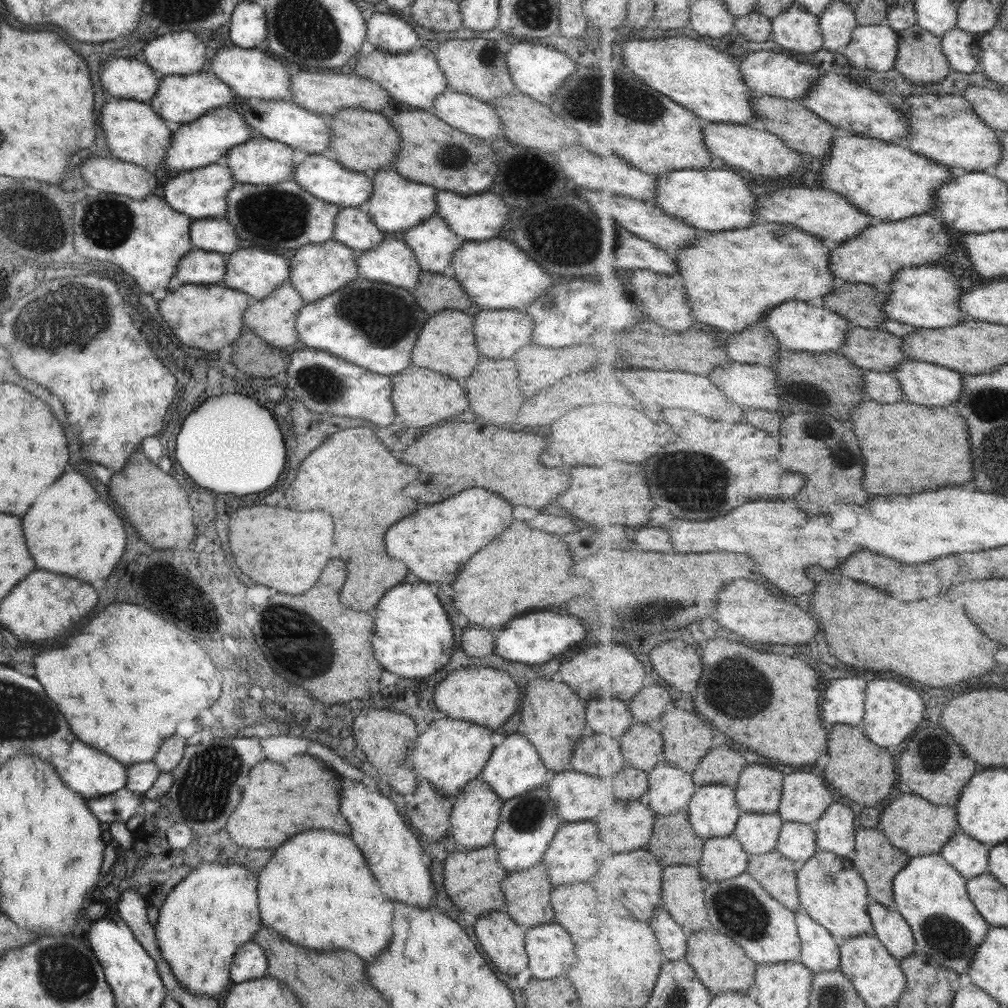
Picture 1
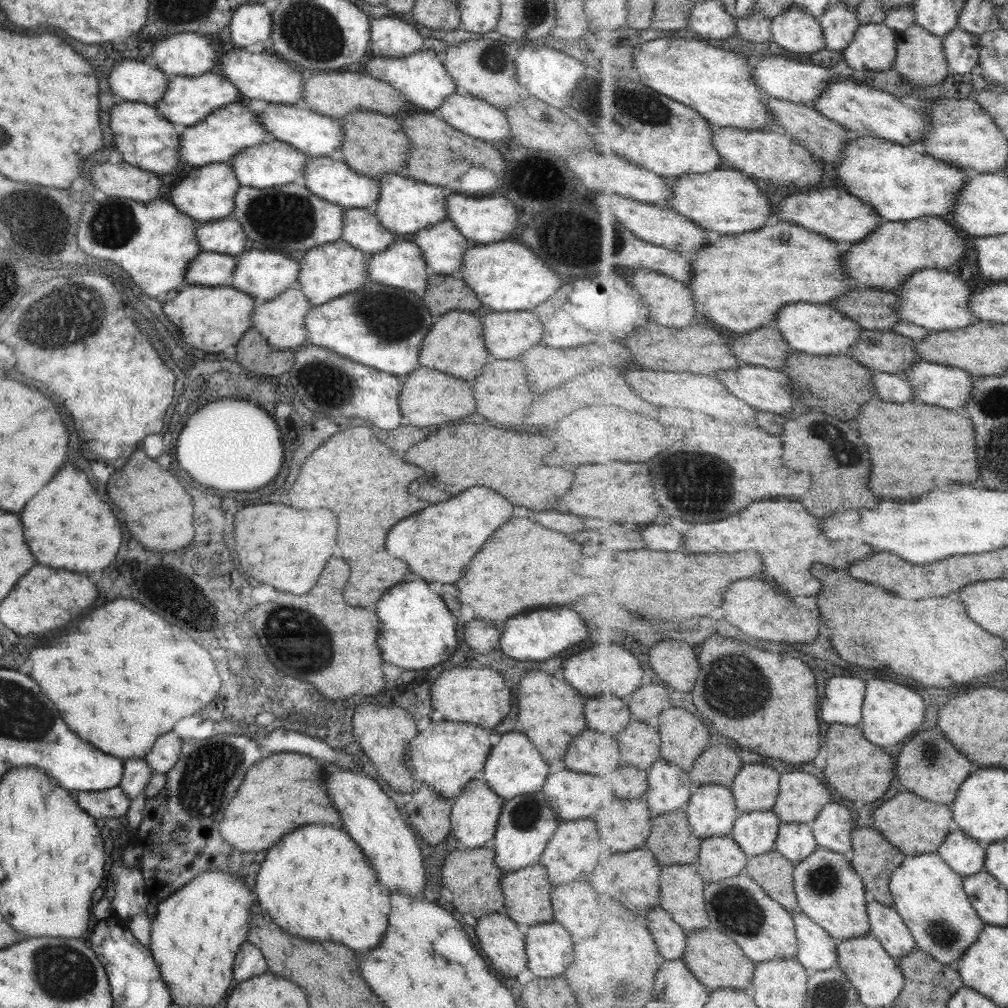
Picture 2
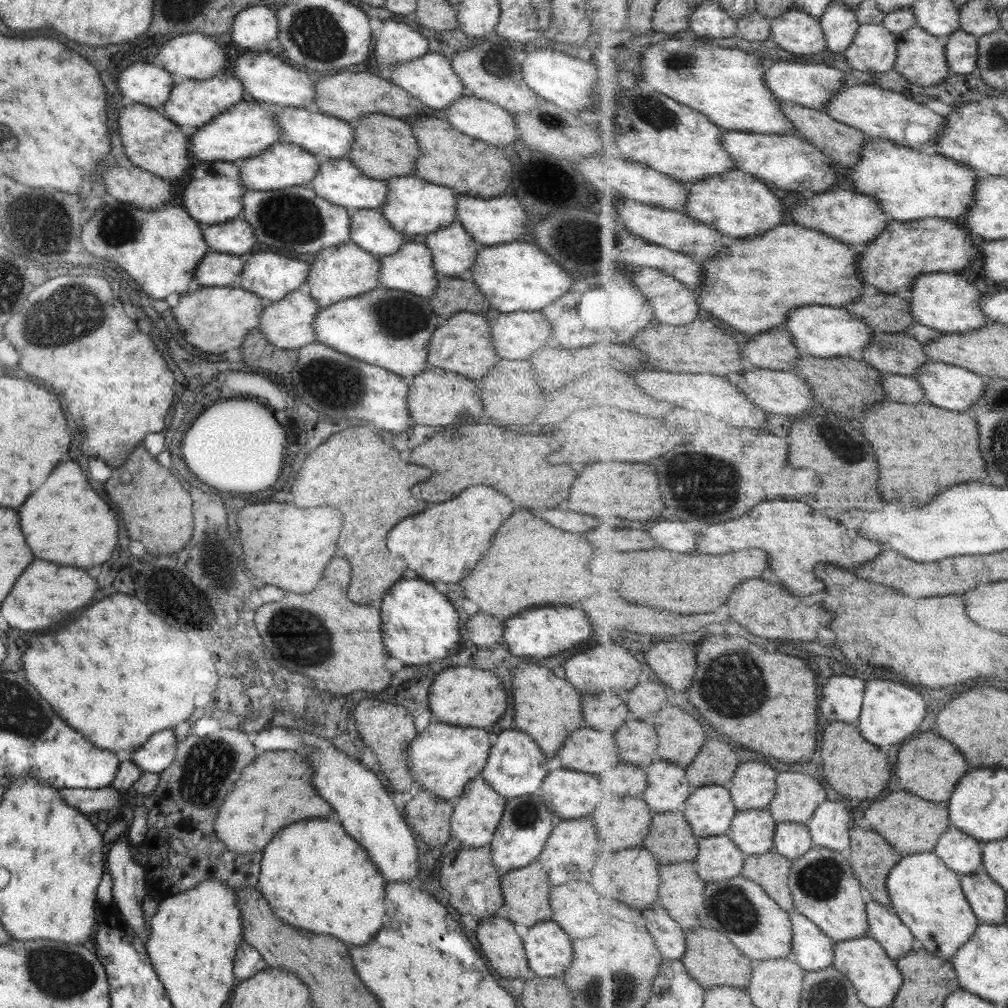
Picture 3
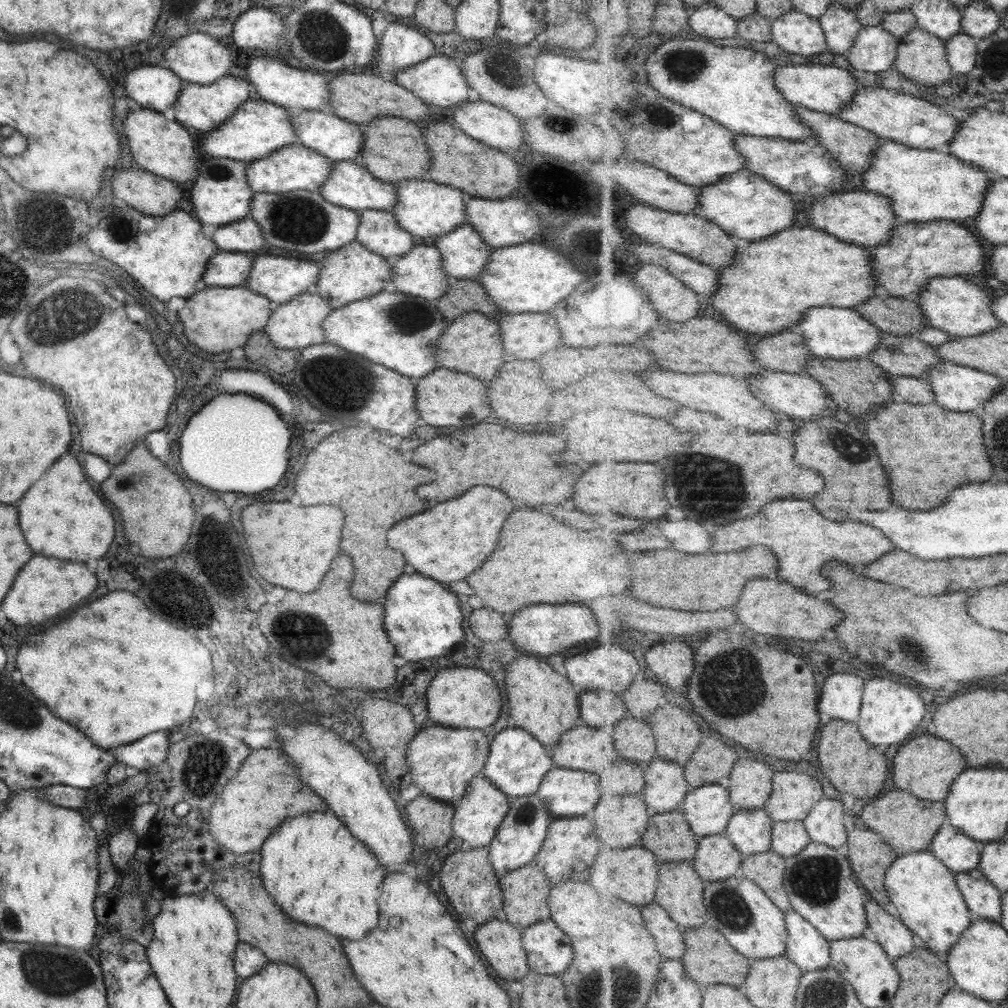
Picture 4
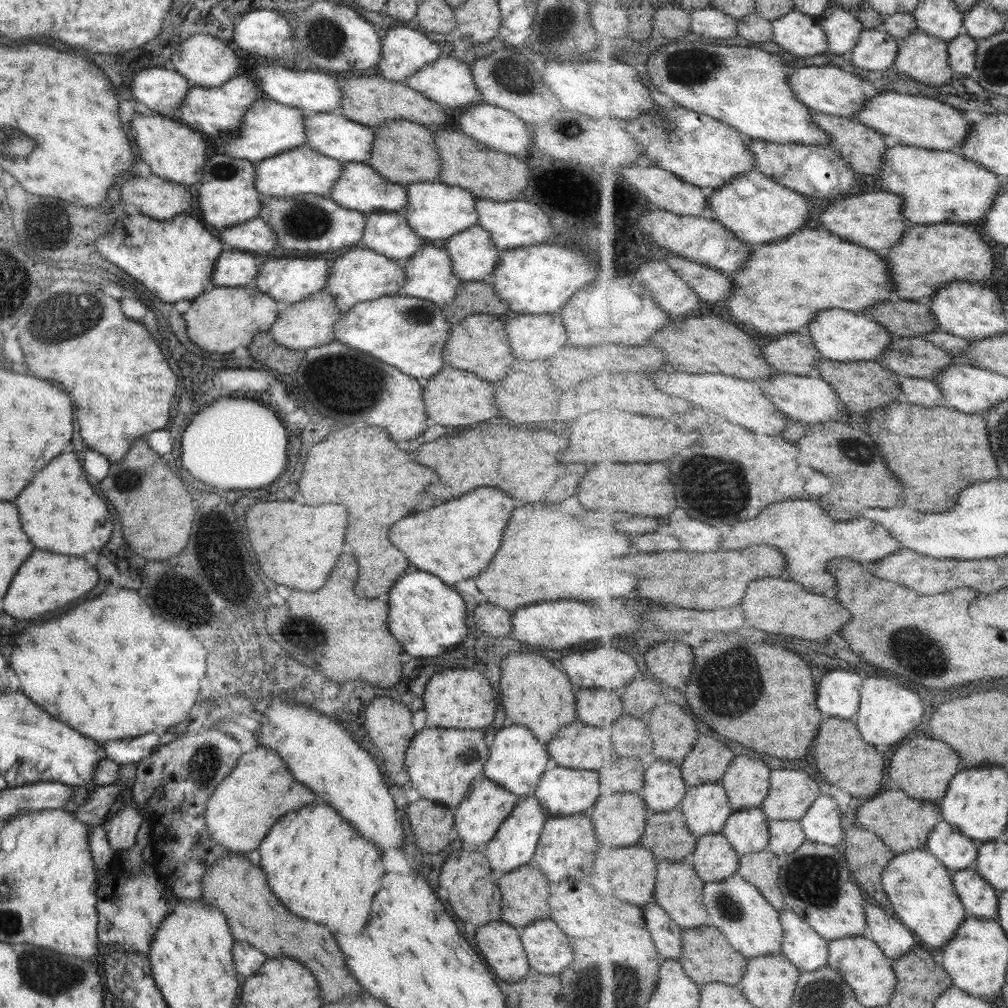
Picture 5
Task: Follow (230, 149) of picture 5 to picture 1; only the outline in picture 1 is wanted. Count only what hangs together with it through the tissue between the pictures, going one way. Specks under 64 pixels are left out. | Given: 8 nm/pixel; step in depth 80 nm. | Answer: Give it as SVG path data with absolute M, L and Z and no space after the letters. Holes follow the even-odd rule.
M223 105L212 108L197 120L181 124L172 133L171 145L167 149L163 162L159 166L155 166L153 172L156 173L157 169L161 172L167 170L190 171L208 164L221 163L232 146L244 144L248 138L253 136L256 136L255 131L247 126L247 123L241 117L241 113L236 111L233 106Z

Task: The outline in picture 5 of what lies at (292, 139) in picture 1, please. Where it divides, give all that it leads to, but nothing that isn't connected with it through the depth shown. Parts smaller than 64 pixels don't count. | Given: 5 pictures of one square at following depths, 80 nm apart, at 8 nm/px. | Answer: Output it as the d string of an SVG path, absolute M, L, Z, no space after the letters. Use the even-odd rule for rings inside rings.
M338 112L304 113L306 144L323 156L344 163L367 163L373 144L373 129L341 116Z

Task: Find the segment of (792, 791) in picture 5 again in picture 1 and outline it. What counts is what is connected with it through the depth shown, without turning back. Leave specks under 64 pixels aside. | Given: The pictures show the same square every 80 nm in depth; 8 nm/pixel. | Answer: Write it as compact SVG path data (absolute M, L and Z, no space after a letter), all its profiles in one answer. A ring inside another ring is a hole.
M793 772L784 776L784 794L778 814L784 821L812 826L833 804L833 794L825 782L811 772Z

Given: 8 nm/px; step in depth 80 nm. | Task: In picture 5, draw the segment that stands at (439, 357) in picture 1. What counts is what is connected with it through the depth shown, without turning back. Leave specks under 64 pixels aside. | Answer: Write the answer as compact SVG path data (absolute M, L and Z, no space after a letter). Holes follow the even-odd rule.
M475 314L452 325L450 337L442 350L445 365L473 373L481 380L497 382L505 378L507 370L516 361L509 350L508 336L502 318L489 314Z

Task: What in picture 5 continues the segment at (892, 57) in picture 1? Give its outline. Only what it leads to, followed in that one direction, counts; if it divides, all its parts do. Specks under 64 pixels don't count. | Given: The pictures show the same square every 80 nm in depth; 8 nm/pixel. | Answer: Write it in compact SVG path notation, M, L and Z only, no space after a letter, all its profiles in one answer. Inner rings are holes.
M881 28L864 29L860 36L860 42L852 50L851 62L856 68L861 70L893 70L896 58L899 55L899 38L893 36Z

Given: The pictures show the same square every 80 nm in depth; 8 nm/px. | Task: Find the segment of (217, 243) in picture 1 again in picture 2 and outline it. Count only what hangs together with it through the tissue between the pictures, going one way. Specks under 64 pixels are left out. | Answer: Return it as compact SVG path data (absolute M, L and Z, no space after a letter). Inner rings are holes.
M233 218L197 224L195 236L201 251L237 257L250 246L241 225Z

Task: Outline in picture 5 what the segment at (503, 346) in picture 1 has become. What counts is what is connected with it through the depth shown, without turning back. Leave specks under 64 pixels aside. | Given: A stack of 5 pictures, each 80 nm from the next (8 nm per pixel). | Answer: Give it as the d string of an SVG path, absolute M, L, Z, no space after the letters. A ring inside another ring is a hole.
M518 314L503 322L516 359L545 360L563 348L567 340L559 314Z

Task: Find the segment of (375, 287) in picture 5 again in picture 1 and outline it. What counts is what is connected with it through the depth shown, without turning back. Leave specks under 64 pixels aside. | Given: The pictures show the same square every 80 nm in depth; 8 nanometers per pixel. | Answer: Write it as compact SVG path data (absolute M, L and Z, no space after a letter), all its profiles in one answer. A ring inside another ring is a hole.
M332 238L319 244L306 244L288 254L290 275L288 283L300 294L304 303L320 298L347 286L358 276L356 252Z

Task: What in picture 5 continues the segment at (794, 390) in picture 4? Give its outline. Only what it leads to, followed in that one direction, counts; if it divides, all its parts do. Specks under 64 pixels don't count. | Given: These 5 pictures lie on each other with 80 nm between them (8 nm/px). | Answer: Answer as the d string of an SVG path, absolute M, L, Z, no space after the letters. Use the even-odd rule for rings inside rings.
M777 372L769 378L769 385L765 386L765 394L769 396L769 400L773 400L773 404L777 404L777 408L781 408L781 412L785 412L787 416L797 418L801 422L807 422L807 424L827 422L827 420L831 420L831 416L833 416L833 420L841 420L844 416L842 409L846 409L833 385L823 377Z

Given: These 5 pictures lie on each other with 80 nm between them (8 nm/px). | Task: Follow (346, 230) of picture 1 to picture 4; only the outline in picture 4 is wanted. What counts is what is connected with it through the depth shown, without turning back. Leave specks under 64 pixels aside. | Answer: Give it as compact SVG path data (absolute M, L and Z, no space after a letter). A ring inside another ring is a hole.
M357 211L355 241L386 260L403 256L413 248L413 236L405 232L390 211Z

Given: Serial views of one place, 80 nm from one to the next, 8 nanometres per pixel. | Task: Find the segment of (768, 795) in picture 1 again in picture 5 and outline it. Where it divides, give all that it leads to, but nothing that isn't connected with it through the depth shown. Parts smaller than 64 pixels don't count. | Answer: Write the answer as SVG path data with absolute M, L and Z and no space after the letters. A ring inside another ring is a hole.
M737 756L721 784L734 810L761 807L772 787L771 768L749 756Z

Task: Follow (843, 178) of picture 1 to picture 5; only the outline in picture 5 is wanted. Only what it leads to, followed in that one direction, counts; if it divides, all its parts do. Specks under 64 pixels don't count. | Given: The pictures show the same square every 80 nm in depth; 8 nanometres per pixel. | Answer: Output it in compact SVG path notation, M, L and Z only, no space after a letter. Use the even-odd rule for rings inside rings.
M903 145L887 148L884 170L875 176L875 186L881 191L897 194L905 199L904 215L912 224L959 223L984 221L992 210L1004 182L977 161L947 151L933 151Z

